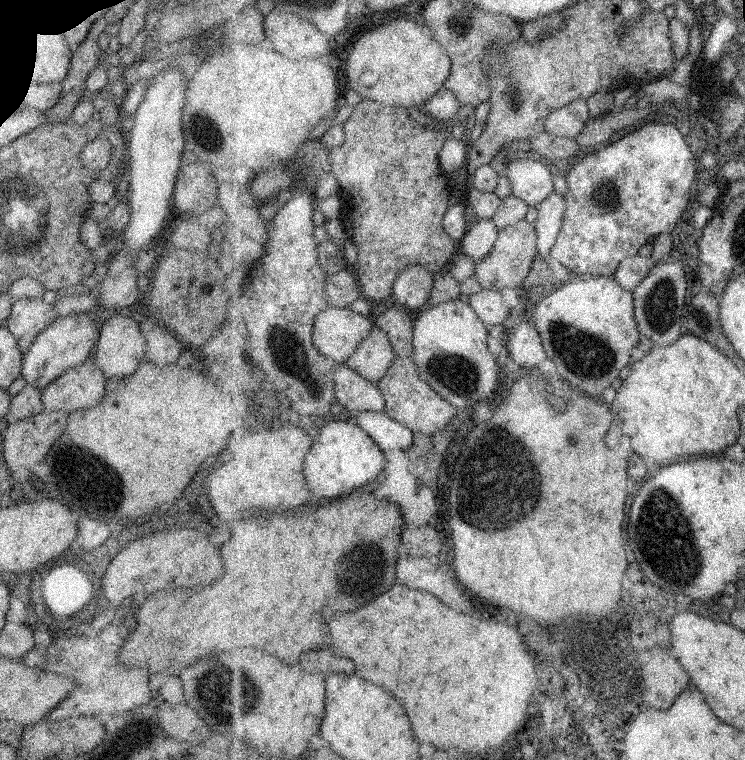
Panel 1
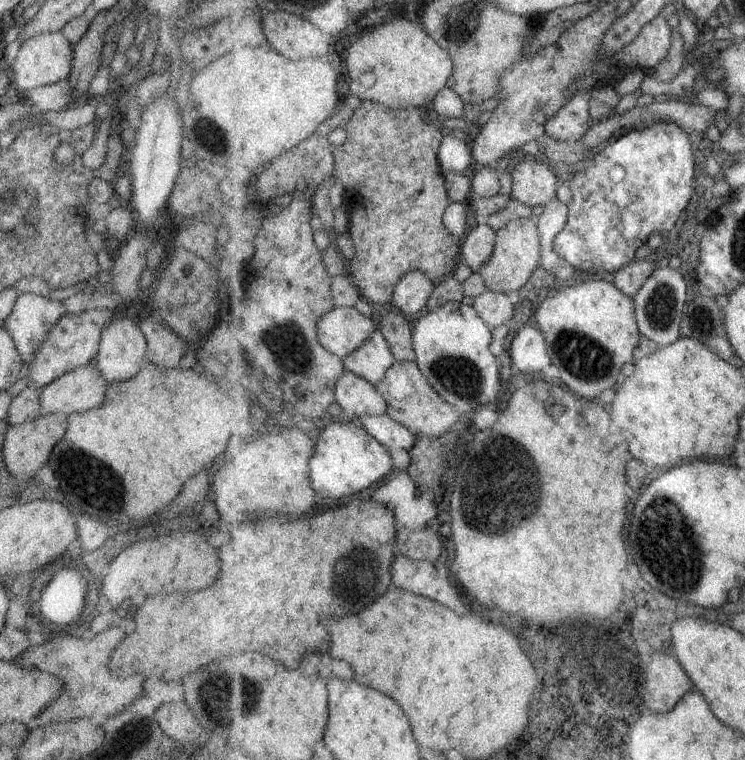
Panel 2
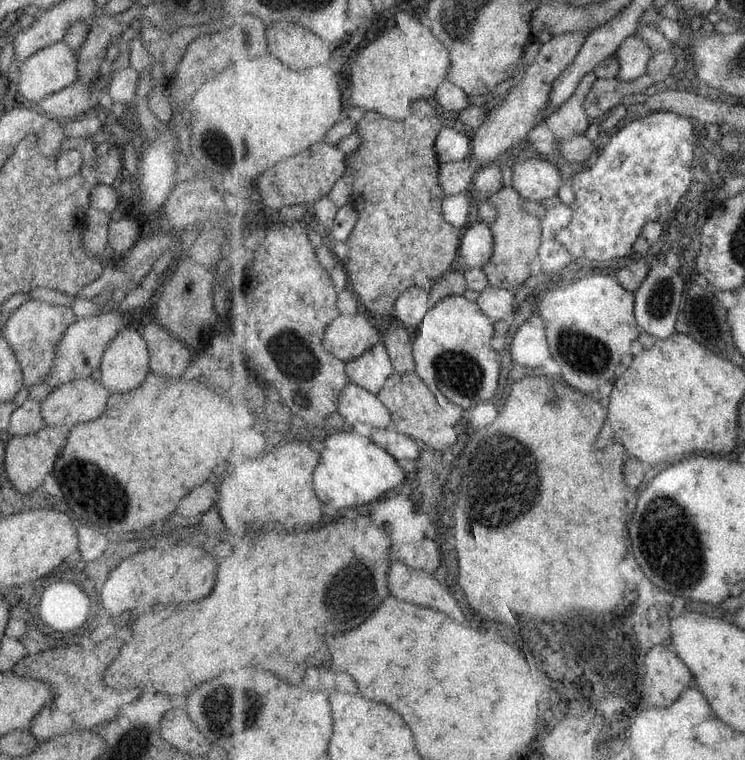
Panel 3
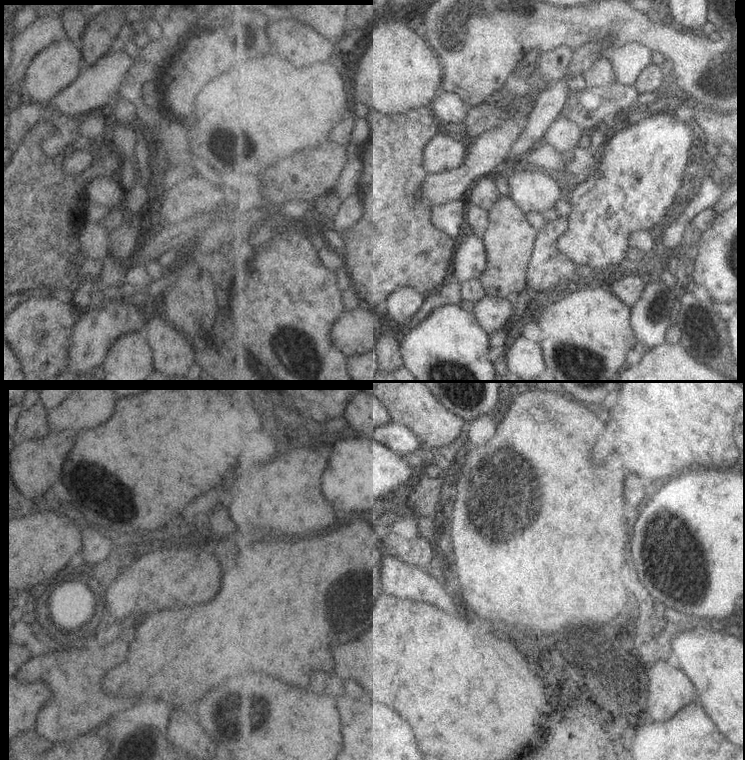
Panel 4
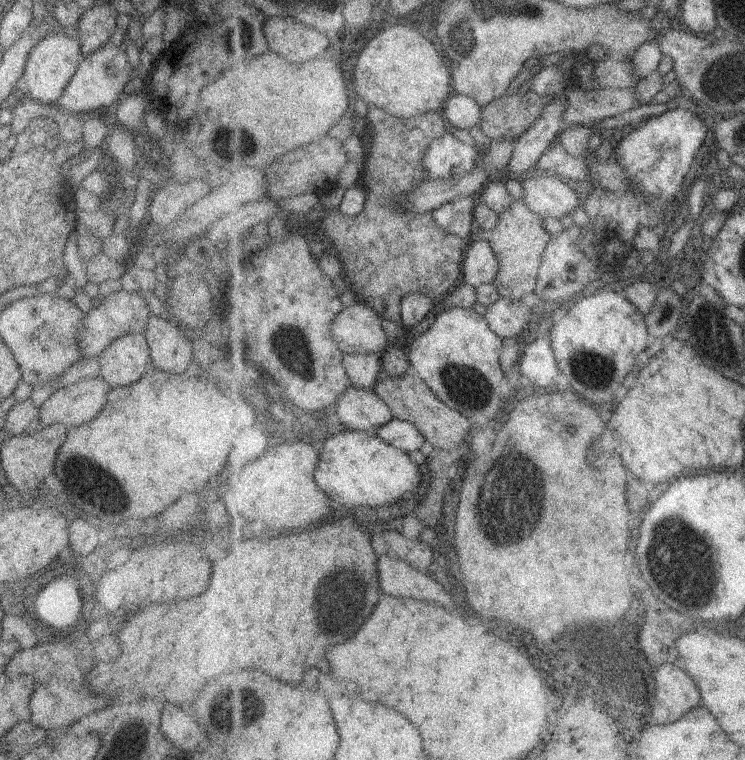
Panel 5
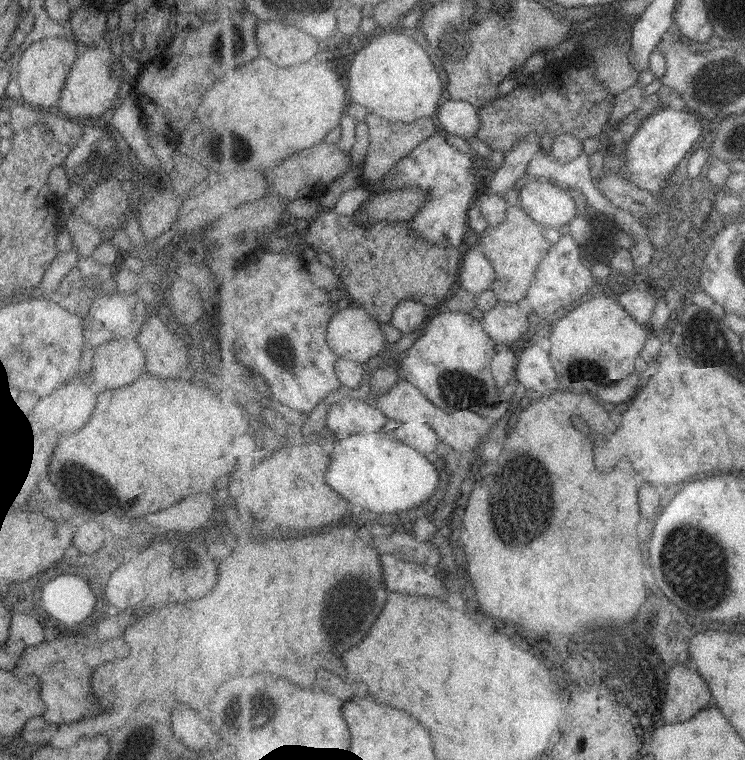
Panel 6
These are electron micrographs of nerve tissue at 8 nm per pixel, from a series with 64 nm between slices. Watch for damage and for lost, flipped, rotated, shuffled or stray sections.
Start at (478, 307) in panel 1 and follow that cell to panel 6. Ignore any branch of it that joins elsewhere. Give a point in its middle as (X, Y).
(505, 324)

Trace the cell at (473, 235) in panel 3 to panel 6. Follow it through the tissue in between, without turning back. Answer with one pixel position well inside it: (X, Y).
(477, 275)

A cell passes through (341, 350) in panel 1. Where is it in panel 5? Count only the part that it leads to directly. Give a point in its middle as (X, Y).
(358, 329)

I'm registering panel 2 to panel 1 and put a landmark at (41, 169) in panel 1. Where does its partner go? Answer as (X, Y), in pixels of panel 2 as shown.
(41, 169)

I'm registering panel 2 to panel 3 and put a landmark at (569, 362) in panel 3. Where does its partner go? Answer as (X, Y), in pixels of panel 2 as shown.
(571, 370)

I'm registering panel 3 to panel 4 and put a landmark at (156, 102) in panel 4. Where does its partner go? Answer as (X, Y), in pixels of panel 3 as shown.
(155, 106)

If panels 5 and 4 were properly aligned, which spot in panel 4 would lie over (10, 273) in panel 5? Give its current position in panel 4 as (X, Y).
(13, 277)

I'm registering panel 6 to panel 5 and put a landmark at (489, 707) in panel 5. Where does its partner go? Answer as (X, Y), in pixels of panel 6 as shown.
(498, 704)

